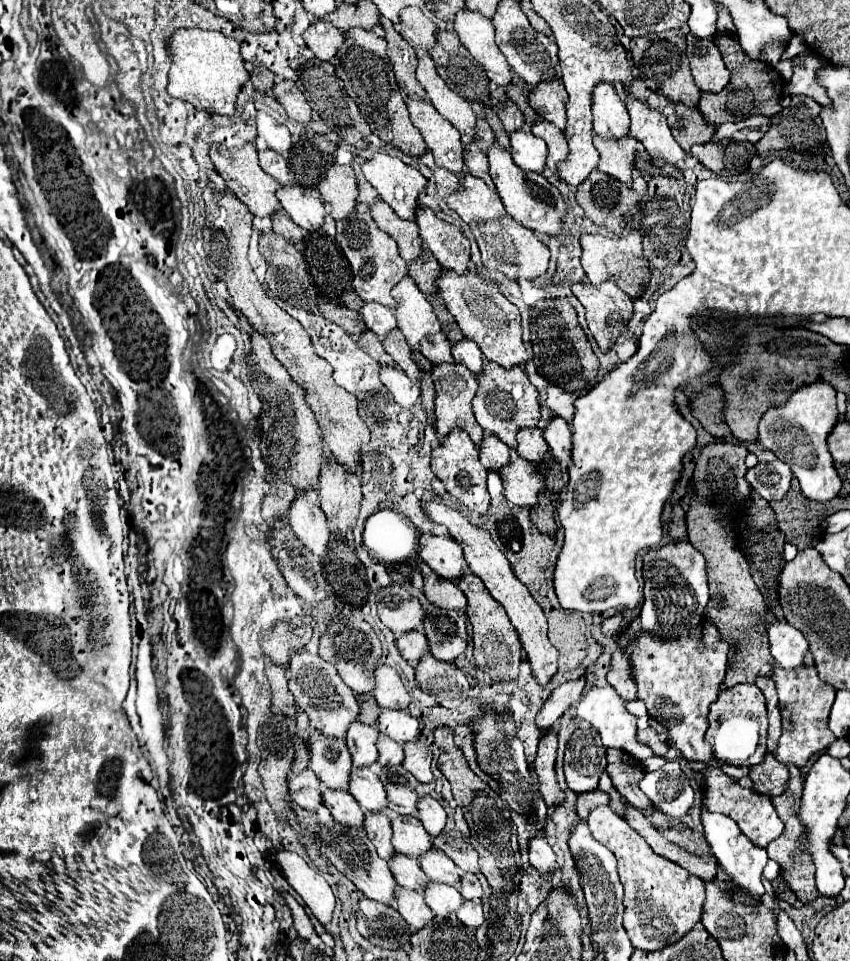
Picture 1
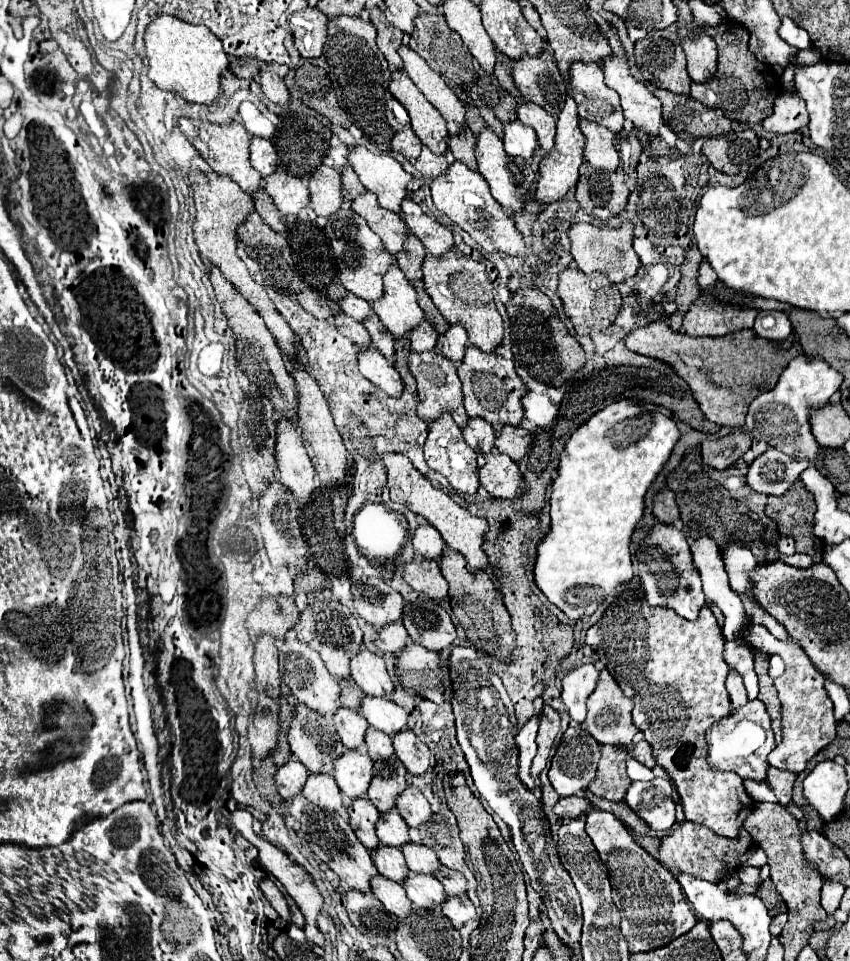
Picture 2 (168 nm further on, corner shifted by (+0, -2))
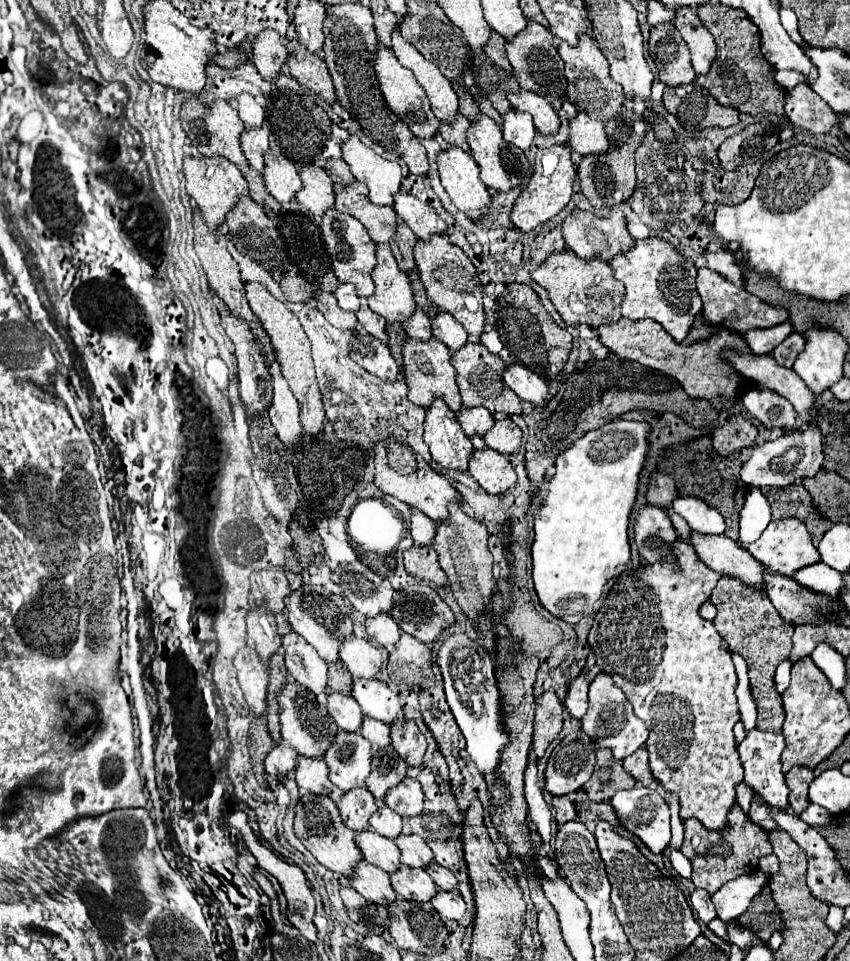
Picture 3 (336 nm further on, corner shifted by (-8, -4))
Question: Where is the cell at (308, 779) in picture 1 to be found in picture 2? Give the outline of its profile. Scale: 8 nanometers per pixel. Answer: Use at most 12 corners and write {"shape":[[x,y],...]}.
{"shape":[[289,758],[275,772],[281,798],[301,792],[307,768]]}

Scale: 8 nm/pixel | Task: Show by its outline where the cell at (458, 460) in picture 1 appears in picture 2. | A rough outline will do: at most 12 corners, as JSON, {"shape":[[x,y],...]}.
{"shape":[[451,414],[429,422],[429,468],[457,492],[479,488],[477,458]]}

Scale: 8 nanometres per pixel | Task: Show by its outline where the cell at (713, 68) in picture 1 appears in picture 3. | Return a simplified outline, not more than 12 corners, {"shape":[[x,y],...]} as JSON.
{"shape":[[677,10],[673,24],[689,46],[693,70],[707,74],[715,60],[711,32],[695,10]]}

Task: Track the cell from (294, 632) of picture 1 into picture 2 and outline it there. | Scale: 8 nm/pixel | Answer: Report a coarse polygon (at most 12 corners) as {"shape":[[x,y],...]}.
{"shape":[[263,598],[249,614],[249,634],[283,638],[299,610],[293,598]]}

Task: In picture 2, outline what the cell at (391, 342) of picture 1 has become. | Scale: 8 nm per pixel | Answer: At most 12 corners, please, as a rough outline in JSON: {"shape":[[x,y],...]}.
{"shape":[[373,314],[361,322],[373,346],[391,362],[395,348],[391,332]]}

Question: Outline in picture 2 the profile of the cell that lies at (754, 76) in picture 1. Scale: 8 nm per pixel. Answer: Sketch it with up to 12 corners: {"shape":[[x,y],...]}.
{"shape":[[733,18],[705,30],[717,74],[691,96],[727,118],[761,124],[781,82]]}

